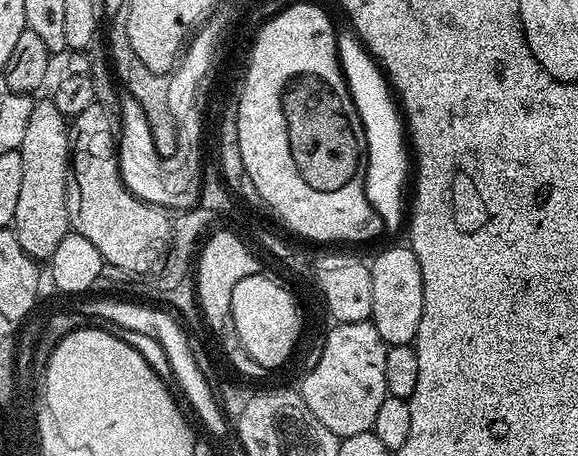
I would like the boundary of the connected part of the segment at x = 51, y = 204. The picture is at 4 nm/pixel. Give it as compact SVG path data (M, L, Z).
M51 98L36 100L34 110L30 110L30 123L26 125L26 135L22 137L22 187L18 193L18 207L14 210L11 229L18 238L18 246L26 250L26 254L37 262L51 261L54 250L58 250L58 242L66 238L70 231L68 223L68 207L66 198L70 187L70 135L69 121L61 114Z

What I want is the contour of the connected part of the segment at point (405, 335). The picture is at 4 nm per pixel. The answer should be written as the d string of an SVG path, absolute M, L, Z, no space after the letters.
M411 247L388 248L371 257L372 281L374 282L374 306L370 322L378 330L384 343L412 344L418 334L418 322L424 313L424 287L422 270Z

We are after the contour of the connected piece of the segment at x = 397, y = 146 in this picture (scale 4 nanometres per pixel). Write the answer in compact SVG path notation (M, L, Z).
M339 37L338 55L352 95L354 106L364 127L366 145L366 171L364 185L372 209L380 216L385 229L396 228L400 219L406 216L406 196L404 200L404 179L410 176L410 152L406 147L406 128L398 111L397 101L390 91L390 85L375 60L363 47L352 40Z

